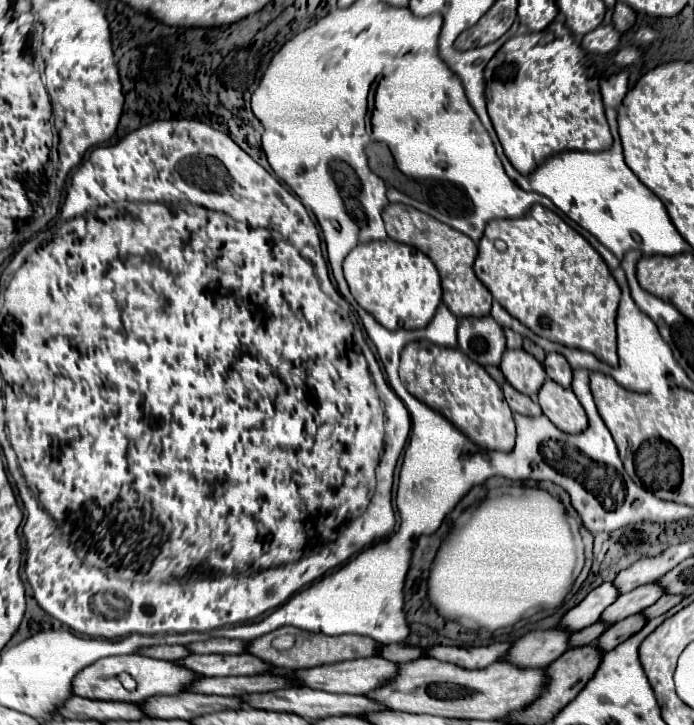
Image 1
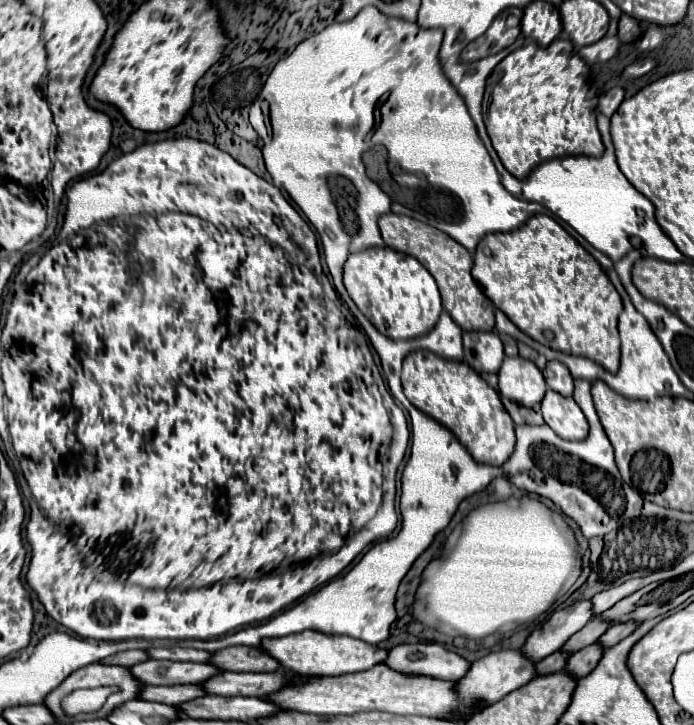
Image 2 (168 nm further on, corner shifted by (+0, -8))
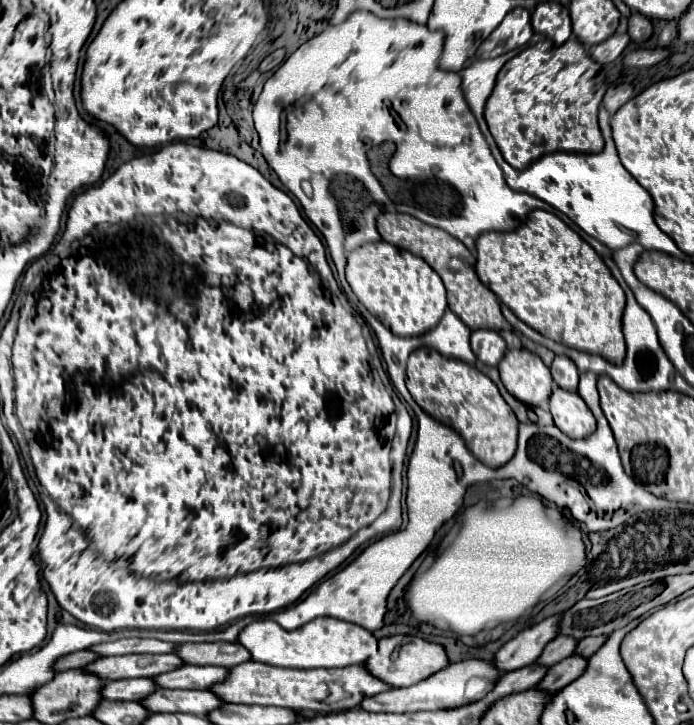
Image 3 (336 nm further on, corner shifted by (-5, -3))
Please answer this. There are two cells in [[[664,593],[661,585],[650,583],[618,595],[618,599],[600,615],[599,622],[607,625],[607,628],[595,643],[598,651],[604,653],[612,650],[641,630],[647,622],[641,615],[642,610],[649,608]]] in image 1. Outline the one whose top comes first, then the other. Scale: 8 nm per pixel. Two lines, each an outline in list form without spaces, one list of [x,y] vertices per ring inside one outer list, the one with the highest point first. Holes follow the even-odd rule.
[[[650,583],[637,586],[631,592],[618,595],[618,599],[610,604],[610,607],[607,607],[605,611],[602,611],[599,622],[610,626],[620,620],[625,620],[633,614],[639,614],[642,610],[654,604],[664,593],[665,589],[661,585]]]
[[[641,613],[633,614],[625,620],[620,620],[616,624],[607,626],[606,630],[602,632],[601,637],[596,641],[595,645],[599,652],[606,652],[612,650],[627,640],[627,637],[634,635],[638,630],[645,626],[647,620],[642,617]]]

